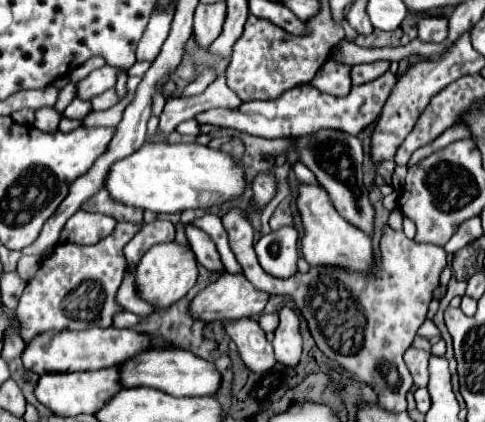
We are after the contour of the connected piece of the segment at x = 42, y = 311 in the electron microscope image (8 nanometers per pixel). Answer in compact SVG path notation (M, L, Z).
M118 222L114 232L92 248L58 244L52 254L42 260L40 270L26 284L24 294L20 296L16 318L20 322L20 332L24 332L24 340L30 342L34 336L48 330L88 330L112 326L112 316L120 310L116 308L114 294L126 270L122 250L142 226L144 222Z

